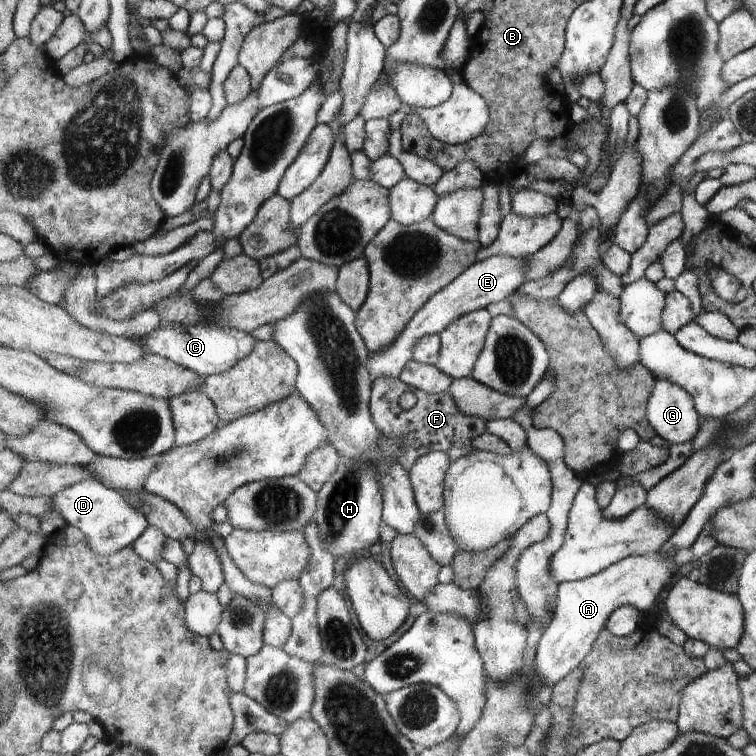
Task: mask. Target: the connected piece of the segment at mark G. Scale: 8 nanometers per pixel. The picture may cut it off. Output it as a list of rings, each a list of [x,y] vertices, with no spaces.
[[[658,380],[648,403],[648,419],[670,446],[687,444],[697,436],[701,416],[694,397],[671,380]]]

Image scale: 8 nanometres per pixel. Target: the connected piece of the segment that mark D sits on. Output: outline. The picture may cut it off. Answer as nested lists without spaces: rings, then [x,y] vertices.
[[[95,479],[83,480],[79,484],[73,484],[69,488],[57,492],[53,496],[53,508],[51,512],[59,512],[65,518],[67,524],[77,527],[91,542],[91,548],[99,556],[109,556],[119,550],[134,545],[147,528],[149,521],[142,512],[137,512],[127,499],[112,488]]]

